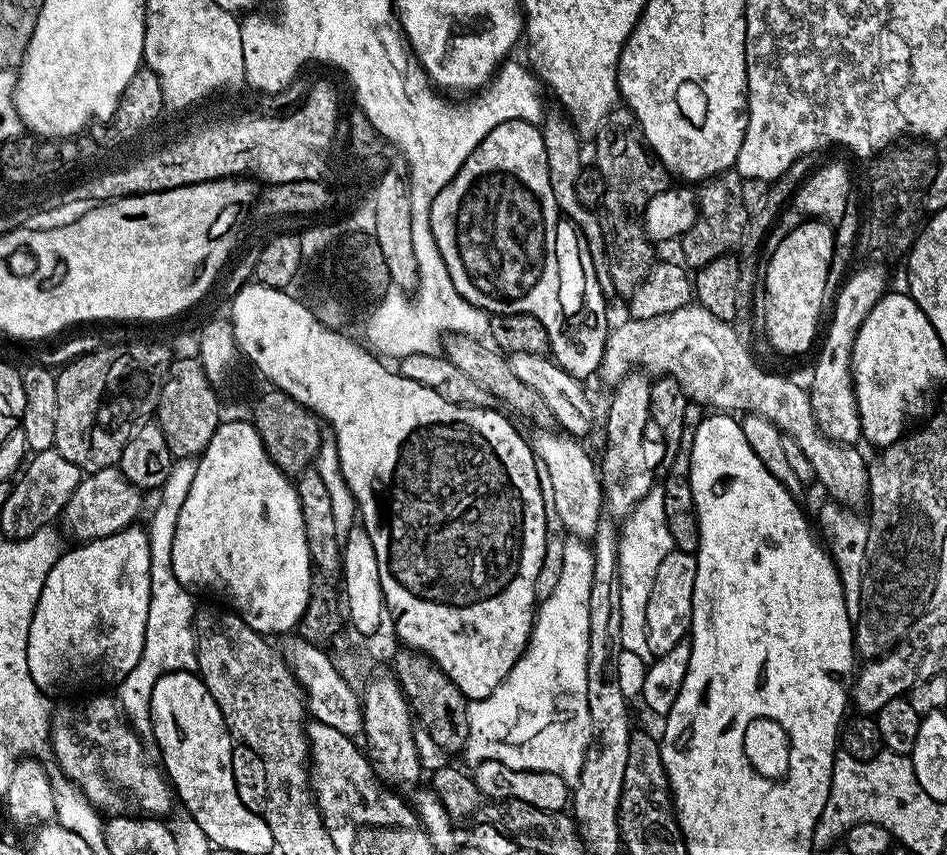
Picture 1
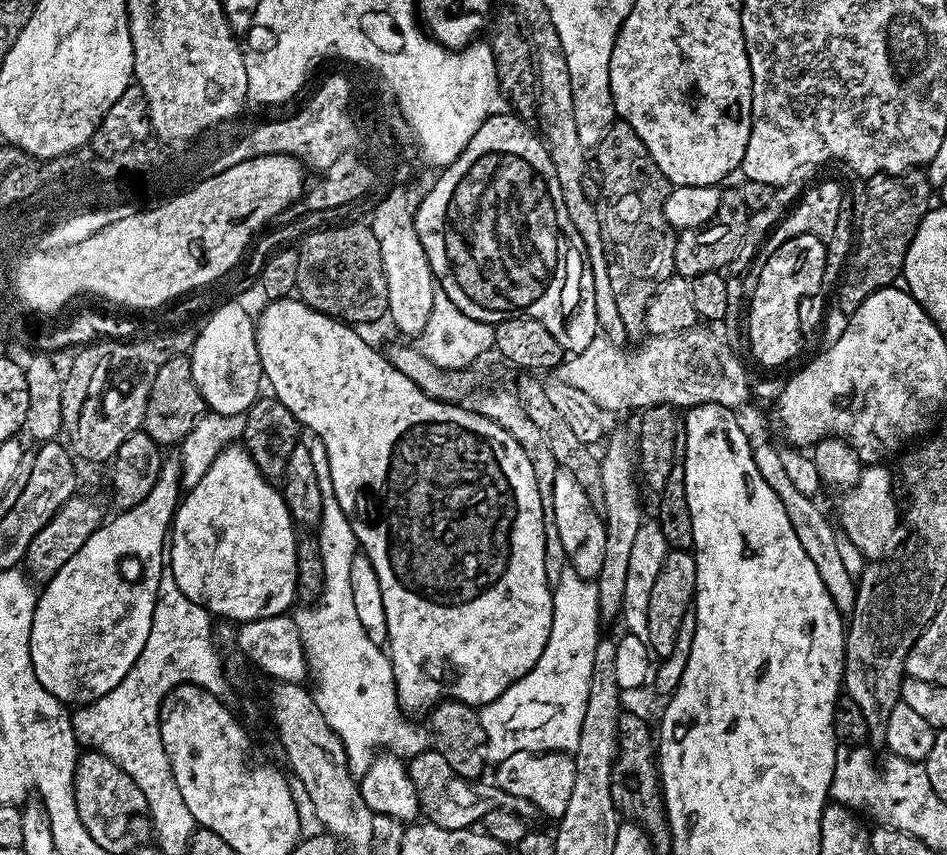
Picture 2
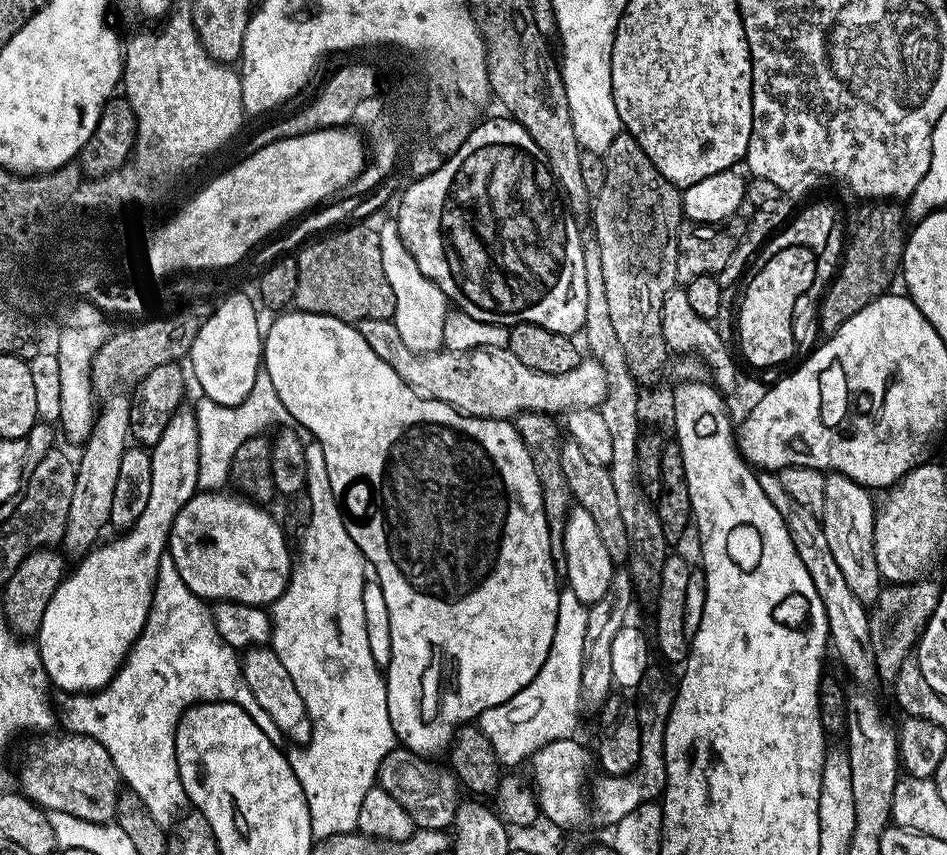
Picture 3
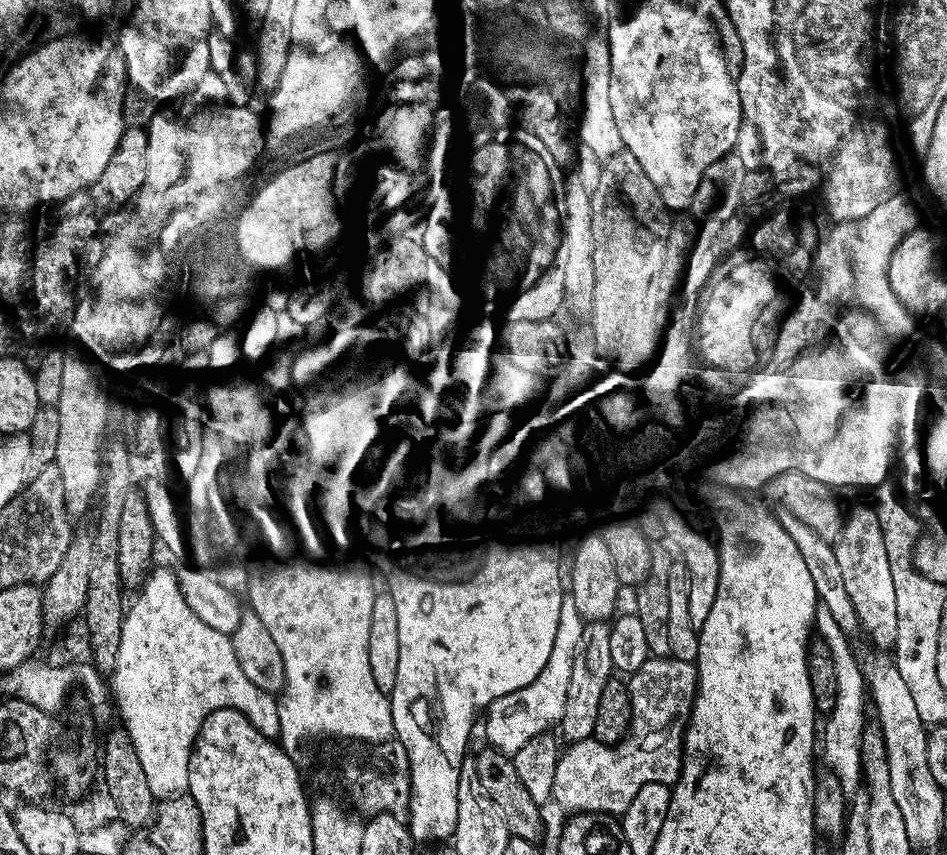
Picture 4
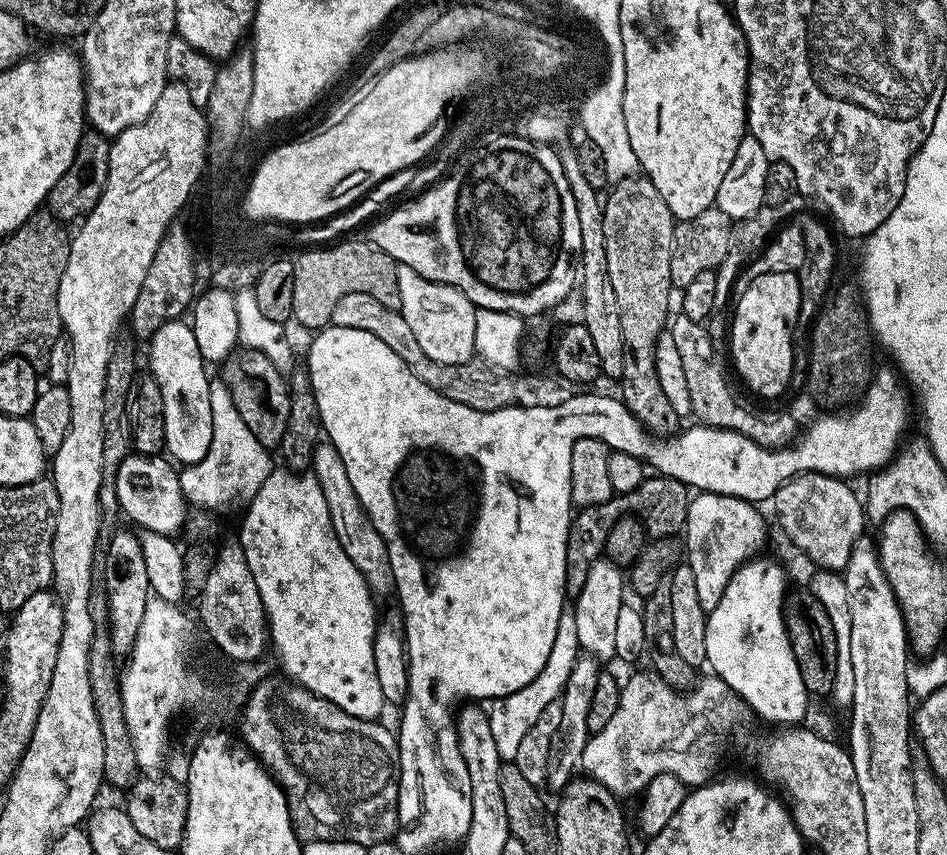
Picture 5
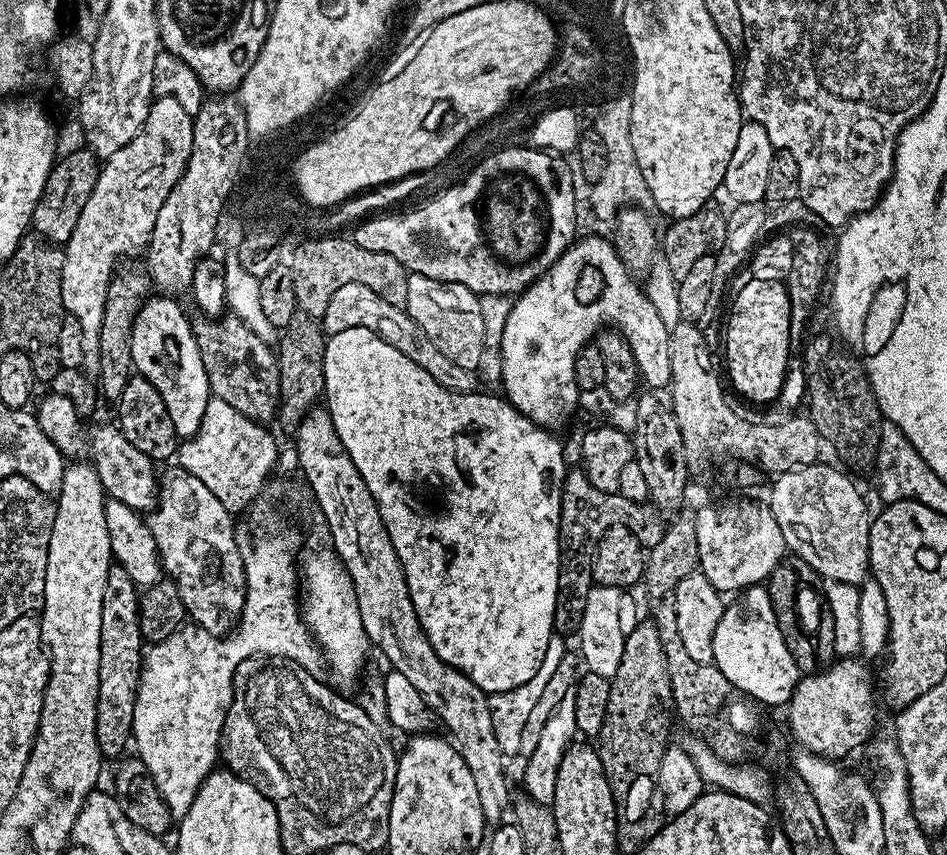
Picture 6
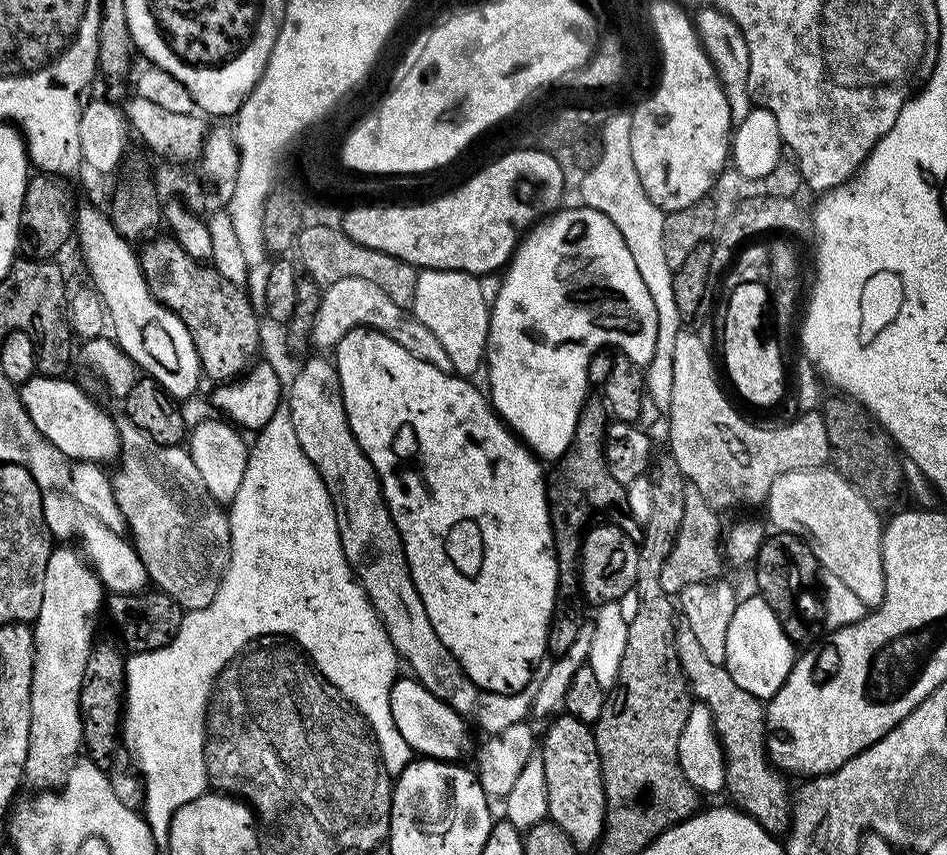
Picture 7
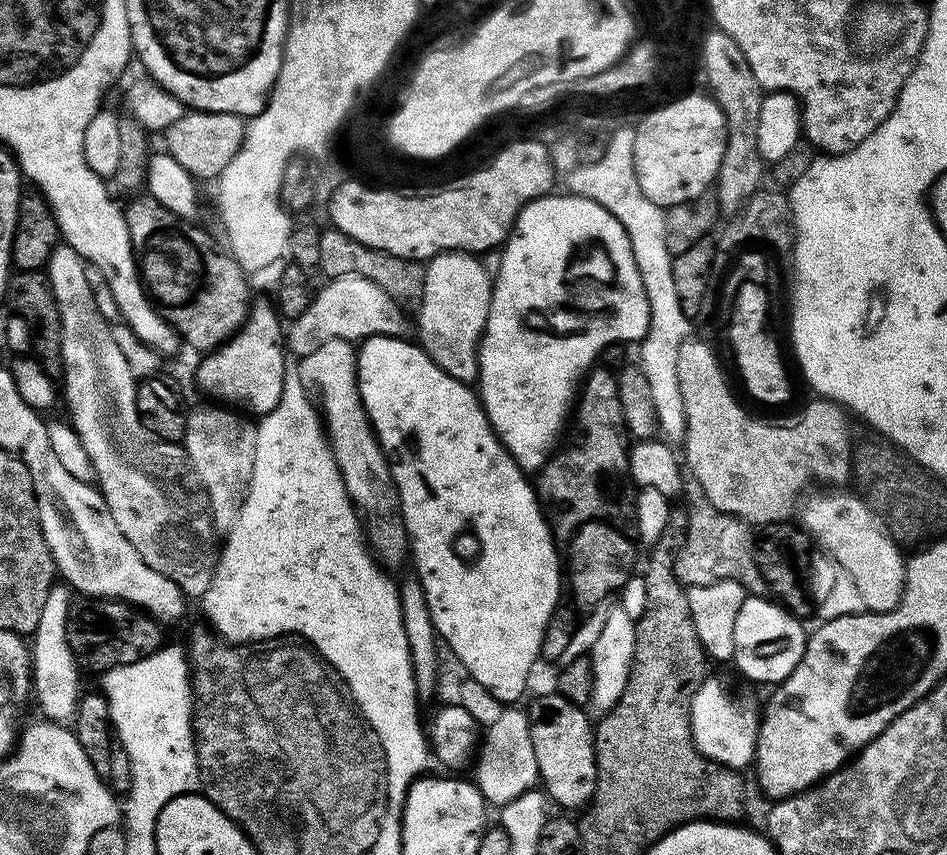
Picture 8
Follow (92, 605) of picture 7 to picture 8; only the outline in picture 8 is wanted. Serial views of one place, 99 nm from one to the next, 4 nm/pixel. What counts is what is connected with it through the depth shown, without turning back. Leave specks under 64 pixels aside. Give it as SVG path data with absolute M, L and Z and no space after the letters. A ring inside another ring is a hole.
M54 586L50 590L50 594L46 598L46 606L42 606L42 618L38 622L35 633L30 640L30 663L32 665L30 684L34 689L34 700L36 696L41 710L44 711L41 713L53 722L71 721L75 717L76 706L80 703L82 695L82 689L80 689L80 675L82 675L82 672L77 665L76 659L72 657L72 651L68 645L68 609L73 603L74 596L67 587L64 588Z

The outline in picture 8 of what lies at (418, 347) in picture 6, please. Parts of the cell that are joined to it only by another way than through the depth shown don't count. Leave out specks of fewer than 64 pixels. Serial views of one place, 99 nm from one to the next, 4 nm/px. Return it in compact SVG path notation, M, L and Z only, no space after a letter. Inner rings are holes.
M334 276L327 281L324 289L317 291L312 297L310 306L306 306L306 314L291 321L286 328L286 348L293 357L309 356L322 346L322 342L342 338L353 342L363 342L369 336L407 337L408 320L404 317L405 309L382 290L382 286L374 286L370 278L361 276Z

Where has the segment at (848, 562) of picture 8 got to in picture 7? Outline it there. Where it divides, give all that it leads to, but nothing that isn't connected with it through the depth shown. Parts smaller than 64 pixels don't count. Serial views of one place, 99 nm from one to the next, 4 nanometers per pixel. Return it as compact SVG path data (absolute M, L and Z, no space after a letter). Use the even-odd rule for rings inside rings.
M831 467L803 468L797 472L782 474L770 486L770 494L766 501L768 516L772 519L772 528L778 532L789 532L800 536L816 555L816 563L833 576L835 583L846 590L854 590L858 598L862 598L865 609L875 610L884 601L888 589L886 574L882 566L882 516L871 502L858 491L856 485L848 481L847 476L840 475Z

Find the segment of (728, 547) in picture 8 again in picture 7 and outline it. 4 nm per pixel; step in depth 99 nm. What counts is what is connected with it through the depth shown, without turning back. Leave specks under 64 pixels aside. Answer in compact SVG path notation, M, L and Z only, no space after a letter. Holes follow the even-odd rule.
M686 486L686 507L682 513L682 526L678 526L678 534L674 538L674 546L670 550L670 558L662 566L662 590L669 594L678 594L686 586L694 586L698 582L717 579L721 575L722 564L722 529L717 509L702 498L702 490L698 486Z

